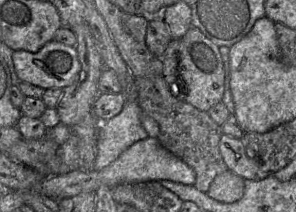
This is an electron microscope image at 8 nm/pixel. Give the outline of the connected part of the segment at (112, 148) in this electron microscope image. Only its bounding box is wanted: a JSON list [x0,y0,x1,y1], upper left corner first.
[94,100,148,170]

